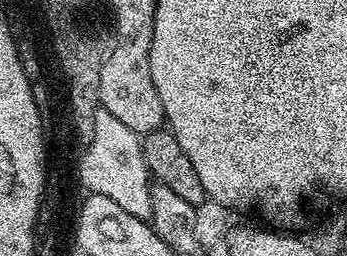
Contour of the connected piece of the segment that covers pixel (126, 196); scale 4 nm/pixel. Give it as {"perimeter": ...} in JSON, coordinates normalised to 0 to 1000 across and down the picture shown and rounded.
{"perimeter":[[[282,445],[280,484],[271,574],[262,574],[236,648],[248,719],[259,715],[259,730],[282,730],[282,746],[305,746],[305,762],[326,766],[346,793],[363,793],[363,813],[375,813],[395,855],[429,859],[438,832],[438,688],[421,664],[406,539],[380,520],[369,488],[317,461],[308,445]]]}

